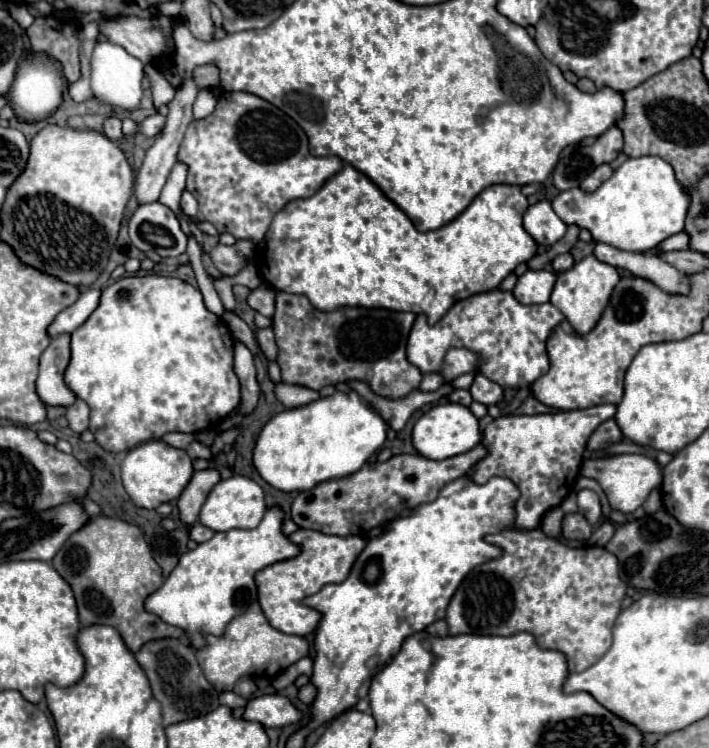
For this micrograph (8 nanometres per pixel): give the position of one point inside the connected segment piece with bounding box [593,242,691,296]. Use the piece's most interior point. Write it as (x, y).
(648, 266)

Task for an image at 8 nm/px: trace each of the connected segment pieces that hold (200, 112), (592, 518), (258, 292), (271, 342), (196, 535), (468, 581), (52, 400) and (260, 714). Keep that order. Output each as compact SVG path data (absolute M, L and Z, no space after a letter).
M209 88L201 90L199 96L197 96L197 100L195 100L195 104L193 104L193 116L197 120L209 116L213 112L215 104L217 104L217 92L215 90L209 90Z
M589 488L579 490L577 492L577 506L589 524L597 524L601 520L601 502L593 490L589 490Z
M259 286L255 290L249 292L247 296L247 304L257 310L259 314L271 318L273 316L273 310L275 310L275 298L277 298L277 290L273 290L271 286Z
M263 328L263 330L257 330L257 342L259 342L259 348L261 352L265 354L267 360L277 360L277 344L275 344L275 338L273 338L273 330L271 328Z
M195 524L195 526L191 528L189 536L191 536L191 540L195 540L195 542L207 542L207 540L213 536L213 530L207 528L207 526L203 526L203 524Z
M501 530L497 534L487 534L485 542L495 544L503 554L487 564L475 566L467 578L461 582L447 606L449 634L495 634L511 636L519 632L529 632L537 638L541 648L563 652L567 658L569 672L587 670L597 658L605 654L611 646L611 630L617 614L621 612L621 602L625 598L627 584L619 578L619 560L615 554L601 546L595 548L571 548L559 538L535 530Z
M69 334L51 340L51 344L41 354L37 394L45 406L69 408L75 402L75 394L63 382L63 372L69 364L69 356Z
M263 694L247 702L245 720L259 722L265 728L281 728L301 720L301 712L285 698L277 694Z

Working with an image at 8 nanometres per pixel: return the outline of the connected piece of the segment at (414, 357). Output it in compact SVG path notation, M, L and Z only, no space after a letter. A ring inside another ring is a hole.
M491 290L483 294L469 296L465 300L455 302L449 312L435 324L429 326L427 318L419 314L415 318L415 324L409 332L407 340L407 360L417 366L423 374L429 372L441 372L443 368L443 358L451 348L469 348L481 356L481 368L479 372L485 374L489 380L497 382L499 386L509 386L509 388L529 388L539 376L543 376L549 370L549 360L547 360L547 350L545 350L545 340L551 334L551 330L563 320L563 314L551 304L537 304L537 306L525 306L519 304L511 292L501 292L501 290Z

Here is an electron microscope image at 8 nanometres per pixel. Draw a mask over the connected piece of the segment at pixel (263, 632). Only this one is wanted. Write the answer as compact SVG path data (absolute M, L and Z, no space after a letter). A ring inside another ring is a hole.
M249 608L245 614L237 616L233 622L229 622L225 634L221 638L209 636L207 646L197 650L197 660L201 662L201 668L205 670L205 676L217 690L231 690L231 686L241 676L267 676L275 678L281 674L287 666L297 662L299 658L307 656L309 644L301 636L289 636L279 630L275 630L267 618L263 616L261 608Z

